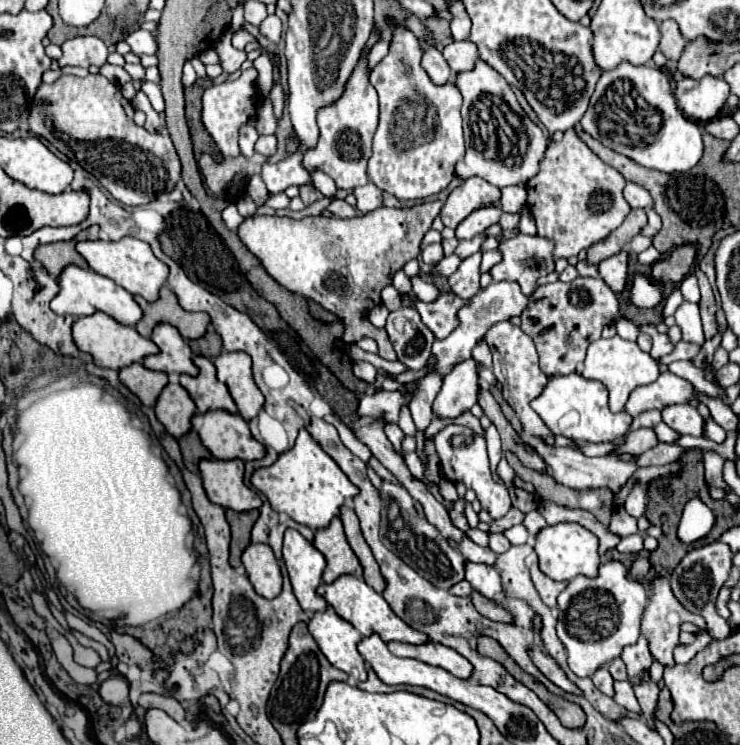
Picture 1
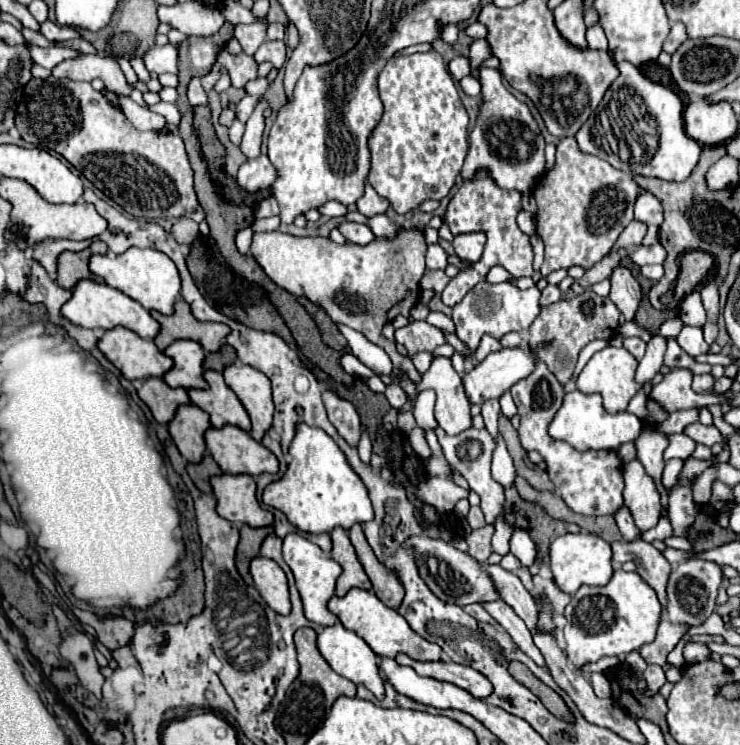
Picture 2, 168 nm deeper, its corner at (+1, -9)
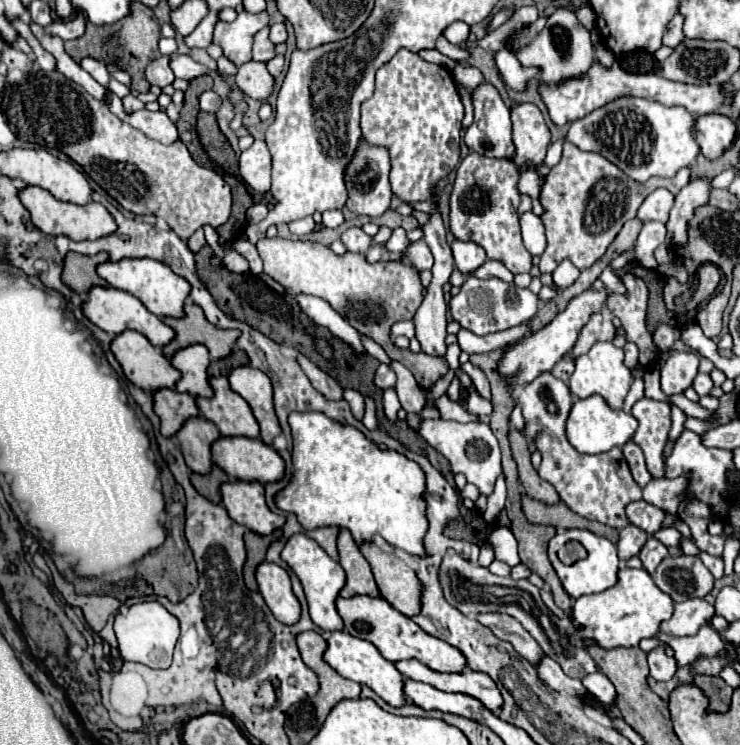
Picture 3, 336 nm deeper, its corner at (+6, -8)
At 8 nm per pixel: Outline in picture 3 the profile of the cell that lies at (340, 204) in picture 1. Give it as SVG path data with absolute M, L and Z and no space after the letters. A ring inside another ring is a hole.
M348 228L348 230L342 232L342 242L350 252L366 254L370 250L372 238L362 228Z

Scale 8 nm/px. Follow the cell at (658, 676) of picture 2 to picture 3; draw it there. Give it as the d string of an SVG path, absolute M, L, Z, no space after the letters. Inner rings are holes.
M658 646L648 654L648 666L654 680L670 680L676 674L676 662L664 654L664 646Z

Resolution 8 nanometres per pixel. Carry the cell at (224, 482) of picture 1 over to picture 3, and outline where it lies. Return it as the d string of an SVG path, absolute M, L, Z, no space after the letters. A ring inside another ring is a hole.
M224 482L220 494L228 516L256 534L270 534L284 524L284 516L268 510L260 482Z

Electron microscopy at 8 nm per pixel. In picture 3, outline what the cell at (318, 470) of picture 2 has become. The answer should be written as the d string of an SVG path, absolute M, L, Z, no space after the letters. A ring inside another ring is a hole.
M292 412L288 416L288 424L292 428L292 478L284 490L280 490L274 498L276 506L284 512L296 514L298 522L306 528L320 526L338 526L350 530L356 544L370 540L374 534L380 534L388 544L408 552L422 556L422 536L428 530L428 520L424 514L426 502L422 500L424 492L424 472L418 464L410 462L406 456L398 452L378 450L370 440L364 438L362 432L350 426L340 426L326 418L322 412Z

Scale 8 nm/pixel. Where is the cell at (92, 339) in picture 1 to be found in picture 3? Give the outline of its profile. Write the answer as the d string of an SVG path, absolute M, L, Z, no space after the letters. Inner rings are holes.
M124 330L110 344L112 354L120 362L126 378L142 388L154 392L158 388L174 388L180 380L180 372L162 356L162 350L152 346L142 334Z

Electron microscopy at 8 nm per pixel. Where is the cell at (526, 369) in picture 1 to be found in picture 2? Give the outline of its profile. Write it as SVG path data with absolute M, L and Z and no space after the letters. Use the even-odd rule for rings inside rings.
M537 361L537 369L527 379L519 381L511 387L511 395L519 407L521 427L519 427L519 439L521 445L527 451L539 451L543 461L547 463L549 479L555 485L555 493L561 495L561 499L581 515L599 517L599 515L615 515L617 509L625 505L623 501L623 463L617 455L617 451L577 451L567 441L557 441L549 435L547 427L553 421L559 405L563 405L563 385L557 381L557 377L543 365L543 361ZM543 381L543 399L537 397L537 387Z

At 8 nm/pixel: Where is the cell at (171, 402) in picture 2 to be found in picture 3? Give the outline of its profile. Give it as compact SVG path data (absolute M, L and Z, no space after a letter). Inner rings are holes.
M160 388L152 394L154 412L160 418L160 432L164 436L174 436L178 428L190 416L198 416L198 408L190 394L180 394L170 388Z

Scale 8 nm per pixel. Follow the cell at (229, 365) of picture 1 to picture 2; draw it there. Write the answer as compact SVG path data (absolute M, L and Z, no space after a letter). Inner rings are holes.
M241 361L229 365L223 375L227 385L235 391L235 395L245 405L251 417L251 437L255 441L261 441L273 423L273 399L269 377Z

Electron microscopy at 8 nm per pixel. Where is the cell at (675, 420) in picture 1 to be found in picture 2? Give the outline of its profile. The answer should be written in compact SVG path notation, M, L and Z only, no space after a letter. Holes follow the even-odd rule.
M693 423L685 429L685 435L689 435L693 441L703 443L707 447L713 447L715 443L723 441L723 435L719 433L719 429L715 425L703 425L703 423Z

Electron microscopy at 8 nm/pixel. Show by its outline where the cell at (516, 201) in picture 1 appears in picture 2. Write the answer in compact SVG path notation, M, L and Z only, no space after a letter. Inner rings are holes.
M537 234L532 235L530 241L534 252L533 268L535 271L539 271L544 260L544 244Z

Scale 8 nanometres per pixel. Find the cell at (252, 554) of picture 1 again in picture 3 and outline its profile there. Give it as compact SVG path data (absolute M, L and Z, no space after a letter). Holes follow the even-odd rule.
M264 560L256 568L256 582L274 618L280 620L282 624L294 624L300 616L300 602L292 592L288 572L278 564Z

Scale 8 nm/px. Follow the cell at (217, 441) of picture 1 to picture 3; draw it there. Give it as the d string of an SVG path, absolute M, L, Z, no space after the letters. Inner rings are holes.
M222 436L212 444L212 460L230 476L244 482L276 482L284 476L284 460L258 438Z

